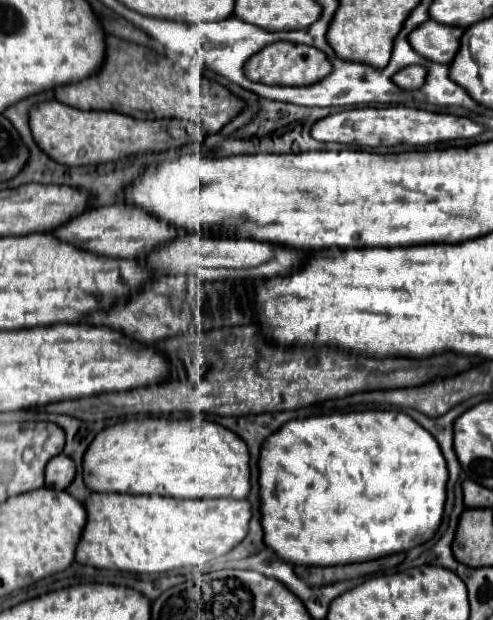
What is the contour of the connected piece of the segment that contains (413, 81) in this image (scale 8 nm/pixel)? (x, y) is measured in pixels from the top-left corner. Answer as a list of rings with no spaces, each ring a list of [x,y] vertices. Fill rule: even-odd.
[[[419,65],[405,67],[393,75],[393,83],[403,91],[415,91],[423,85],[423,81],[425,81],[425,69]]]

